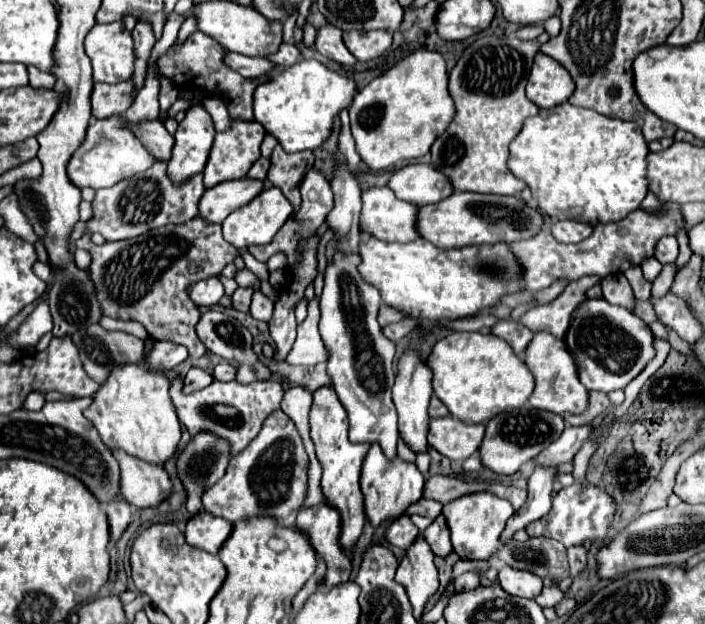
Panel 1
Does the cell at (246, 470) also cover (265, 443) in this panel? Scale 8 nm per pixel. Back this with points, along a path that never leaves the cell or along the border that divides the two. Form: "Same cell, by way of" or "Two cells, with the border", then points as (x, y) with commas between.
Same cell, by way of (245, 469), (255, 452)

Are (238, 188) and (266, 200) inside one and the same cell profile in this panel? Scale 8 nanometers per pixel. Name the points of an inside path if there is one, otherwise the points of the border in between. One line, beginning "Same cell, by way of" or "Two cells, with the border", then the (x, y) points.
Two cells, with the border (222, 224), (235, 209), (240, 209), (243, 205), (247, 205), (249, 201), (252, 201), (259, 195), (266, 184)

